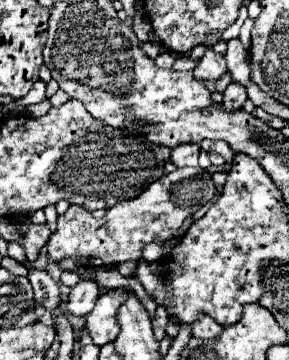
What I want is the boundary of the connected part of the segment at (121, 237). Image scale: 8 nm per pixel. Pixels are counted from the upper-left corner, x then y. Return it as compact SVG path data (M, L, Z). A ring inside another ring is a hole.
M197 166L179 168L161 176L139 196L135 196L135 200L125 200L107 208L103 218L95 218L81 206L69 206L69 210L57 218L57 230L47 242L49 258L55 262L73 258L79 266L91 268L115 266L129 260L141 262L143 248L147 244L163 244L165 240L171 240L173 234L183 226L185 218L193 216L205 202L209 202L215 190L217 188L211 180L211 174Z

